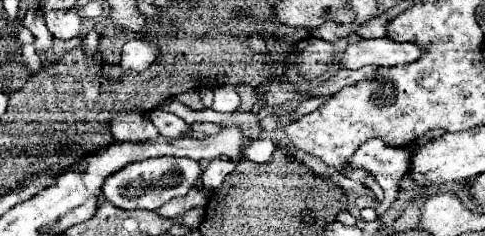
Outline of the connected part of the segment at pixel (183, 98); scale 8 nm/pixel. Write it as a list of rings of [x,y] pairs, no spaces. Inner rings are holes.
[[[197,91],[183,93],[183,95],[179,95],[177,99],[179,99],[183,105],[187,105],[189,109],[193,109],[193,111],[201,111],[201,109],[205,109],[205,107],[203,107],[203,103],[201,103],[201,97],[199,97],[199,93],[197,93]]]

